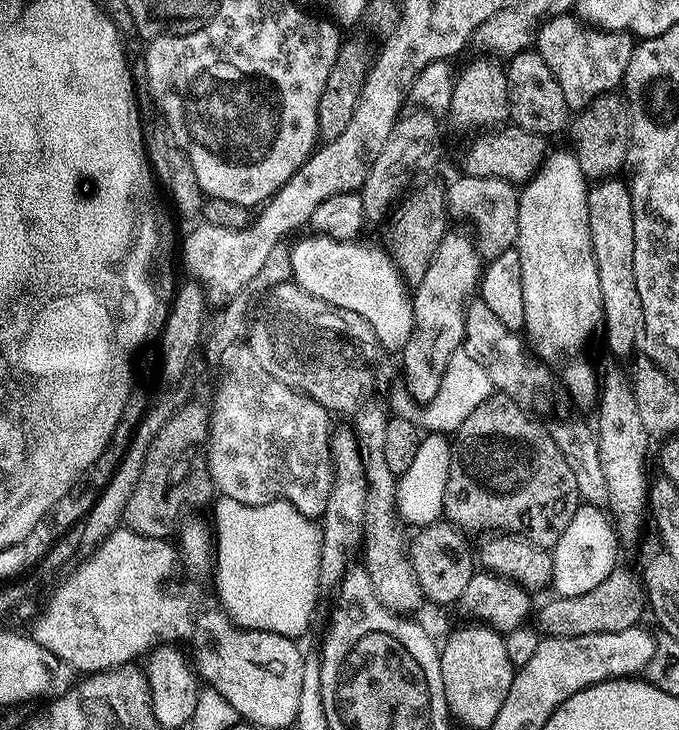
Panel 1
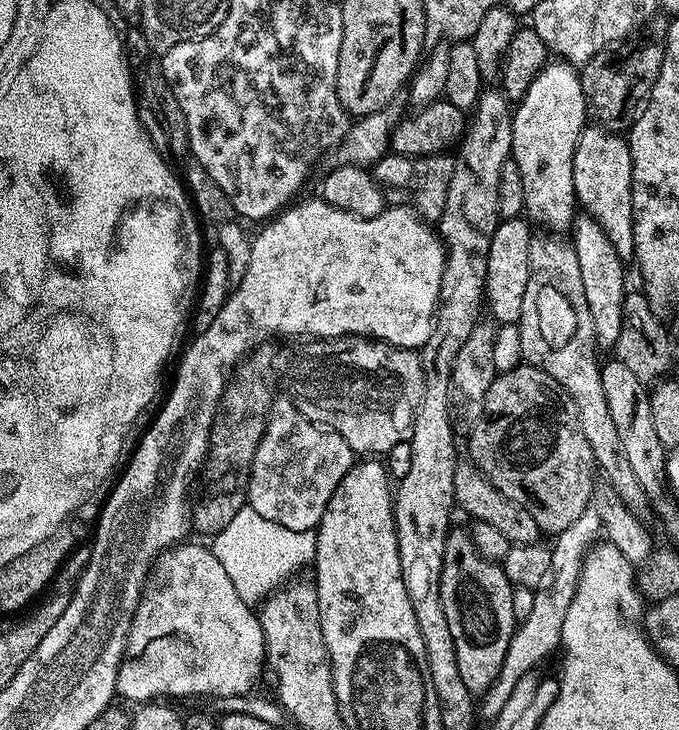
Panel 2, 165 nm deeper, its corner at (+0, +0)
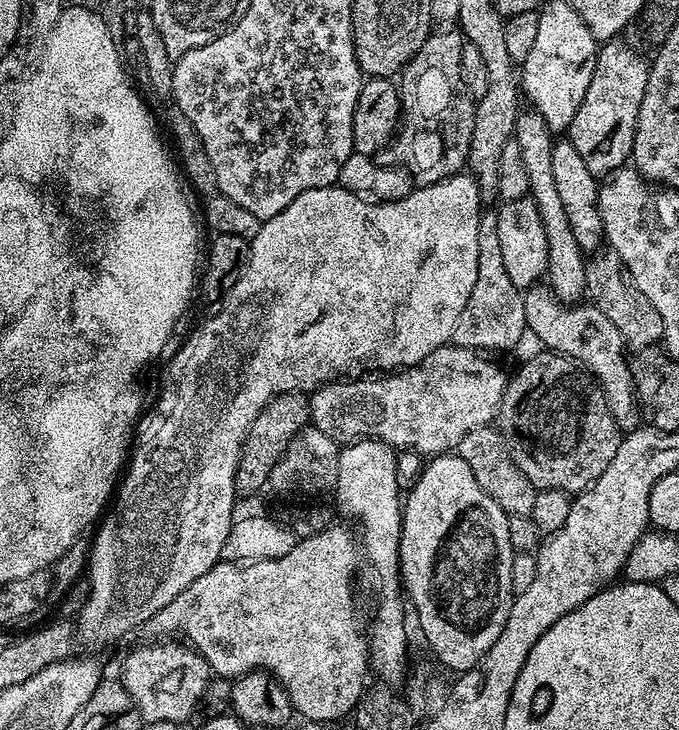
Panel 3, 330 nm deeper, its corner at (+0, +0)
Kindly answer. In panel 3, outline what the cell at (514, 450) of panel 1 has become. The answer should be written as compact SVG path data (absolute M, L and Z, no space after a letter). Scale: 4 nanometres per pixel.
M545 350L518 368L508 377L498 417L498 431L504 437L512 460L538 490L549 488L569 494L583 492L600 477L606 466L610 466L610 458L618 454L622 439L614 414L610 414L610 406L606 406L606 394L577 361L569 360L559 352Z

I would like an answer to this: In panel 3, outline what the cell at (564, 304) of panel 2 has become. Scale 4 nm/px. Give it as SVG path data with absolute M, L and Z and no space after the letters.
M522 110L516 119L514 140L521 148L523 165L526 166L529 178L529 193L538 208L538 214L542 218L542 226L546 230L546 246L548 247L548 270L546 273L547 287L551 288L553 296L565 302L576 302L585 295L588 283L584 274L586 263L585 253L581 252L578 242L574 242L574 233L570 230L570 222L566 222L566 210L562 210L562 197L554 183L554 173L550 167L550 154L554 143L553 135L548 131L544 119L537 112Z

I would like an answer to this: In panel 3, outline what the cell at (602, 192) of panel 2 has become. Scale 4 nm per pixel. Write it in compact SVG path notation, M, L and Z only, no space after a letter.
M624 38L599 45L586 98L582 98L582 106L578 106L574 122L570 122L566 133L566 138L572 143L574 150L582 154L590 174L603 178L629 163L638 110L646 94L649 67L649 57L644 57L634 45L627 44Z

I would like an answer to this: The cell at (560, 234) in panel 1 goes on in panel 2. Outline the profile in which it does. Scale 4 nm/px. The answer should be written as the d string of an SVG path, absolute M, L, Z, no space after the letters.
M559 58L544 65L538 78L530 82L530 90L526 90L526 94L515 105L512 114L510 159L518 164L518 169L522 174L527 219L545 224L548 230L556 234L563 233L563 228L564 231L571 229L578 215L578 201L574 190L574 150L578 146L578 138L584 133L586 127L584 119L589 119L589 116L588 103L584 97L577 65Z

